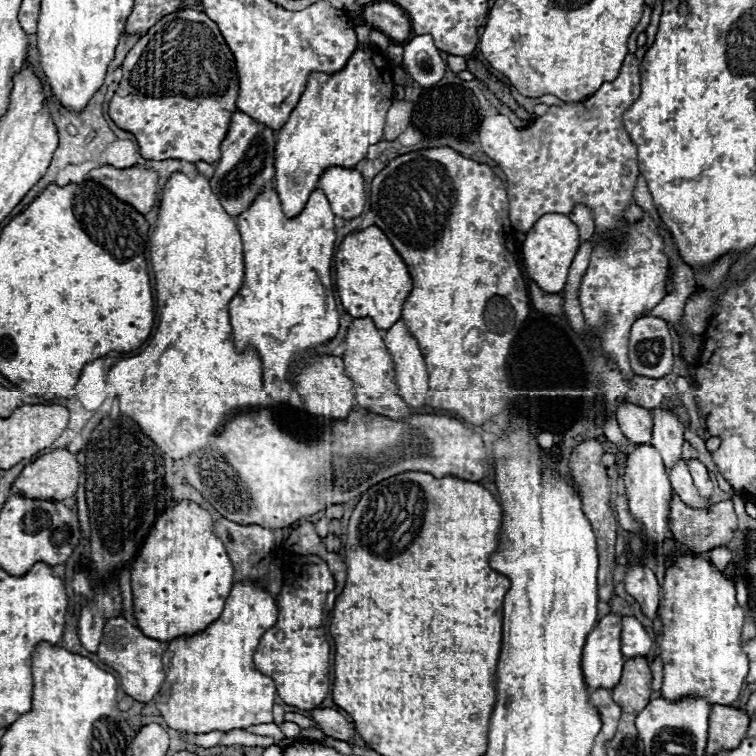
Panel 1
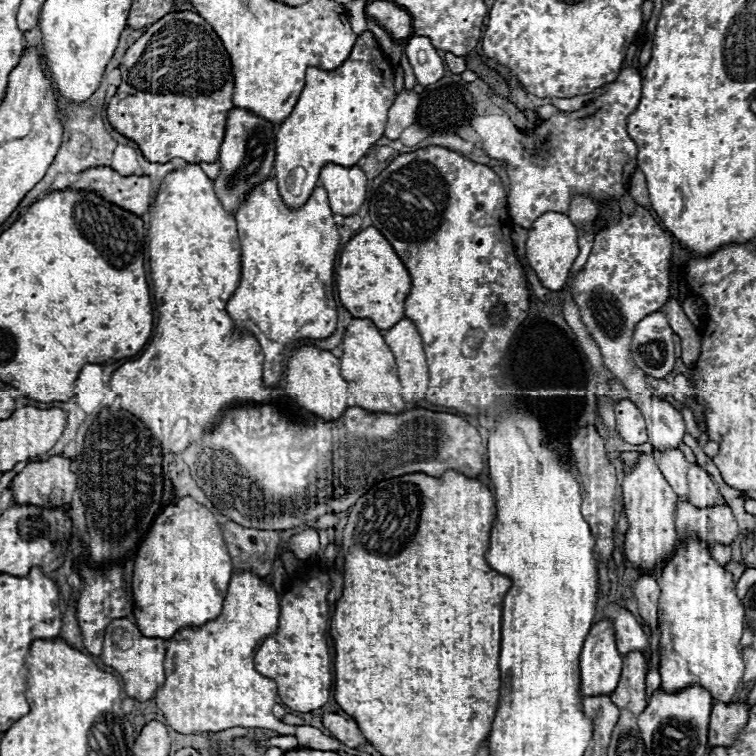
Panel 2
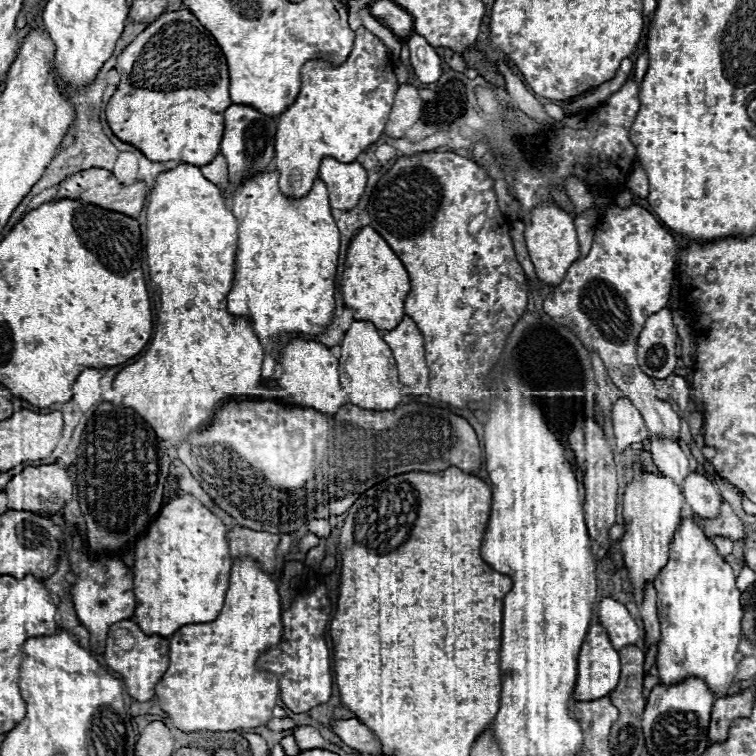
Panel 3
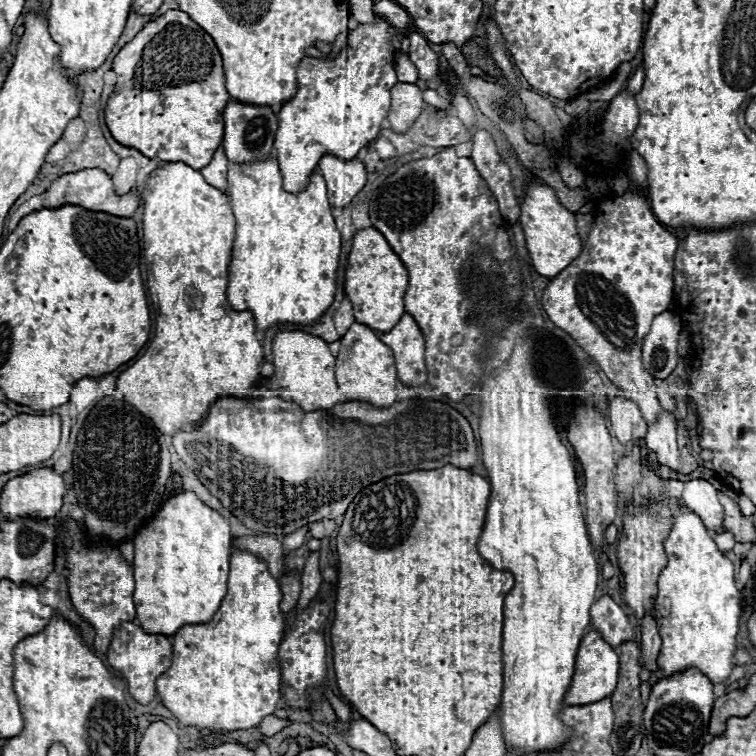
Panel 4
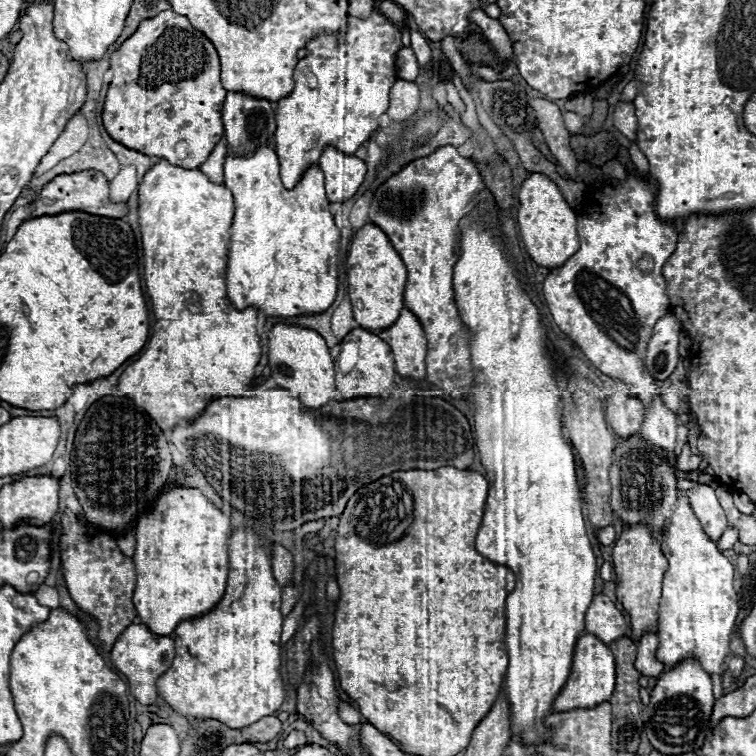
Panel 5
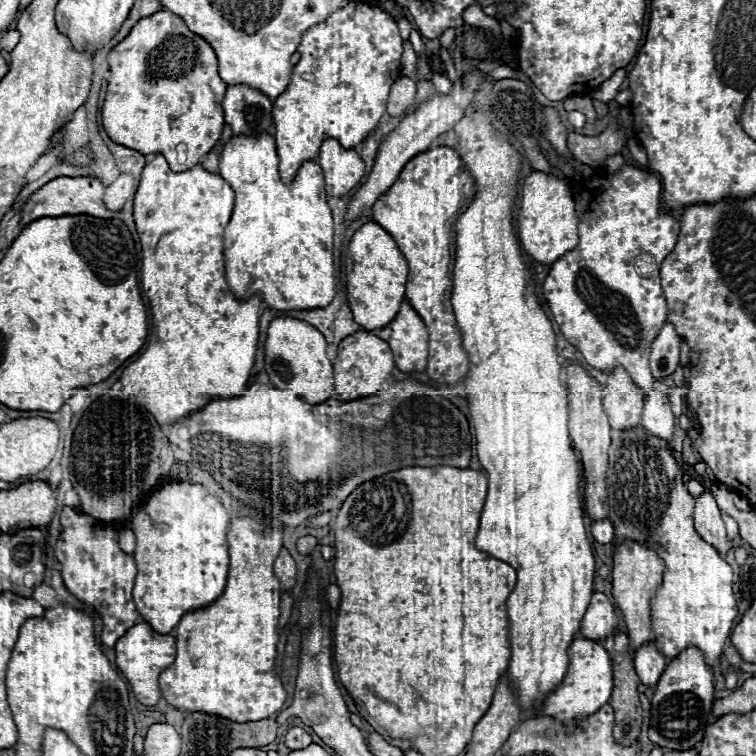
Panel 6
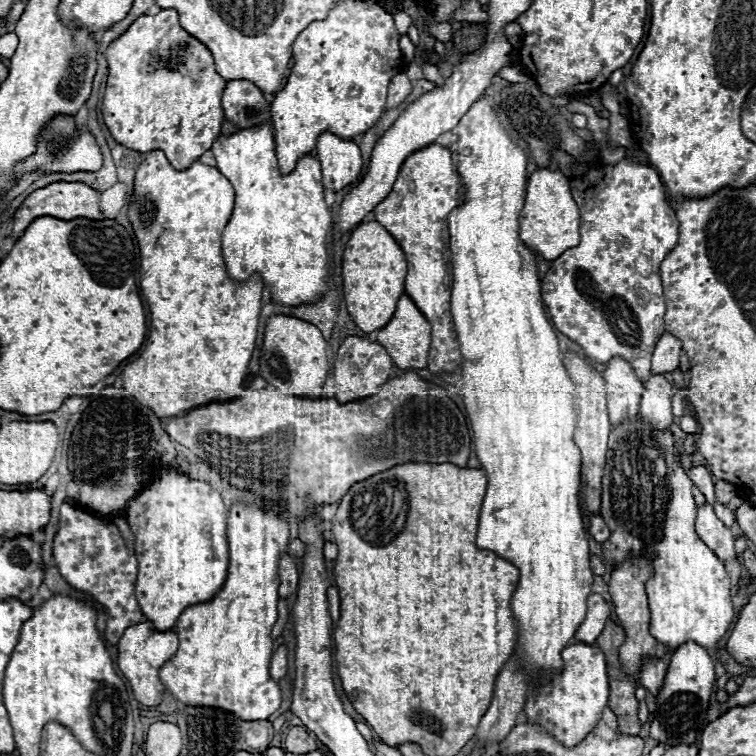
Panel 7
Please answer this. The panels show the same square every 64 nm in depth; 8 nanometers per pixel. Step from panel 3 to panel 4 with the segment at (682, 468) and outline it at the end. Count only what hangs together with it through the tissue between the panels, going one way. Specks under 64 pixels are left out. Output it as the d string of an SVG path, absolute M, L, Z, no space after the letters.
M662 412L652 424L648 424L644 442L648 448L656 452L656 458L660 464L678 472L682 462L680 462L680 454L676 446L676 426L678 426L676 416Z

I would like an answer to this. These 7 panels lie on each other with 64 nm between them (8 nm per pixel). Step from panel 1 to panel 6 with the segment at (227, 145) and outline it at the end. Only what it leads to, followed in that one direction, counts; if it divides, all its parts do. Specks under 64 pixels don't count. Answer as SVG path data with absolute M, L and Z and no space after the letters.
M246 84L228 86L222 106L234 136L262 134L272 128L272 102Z

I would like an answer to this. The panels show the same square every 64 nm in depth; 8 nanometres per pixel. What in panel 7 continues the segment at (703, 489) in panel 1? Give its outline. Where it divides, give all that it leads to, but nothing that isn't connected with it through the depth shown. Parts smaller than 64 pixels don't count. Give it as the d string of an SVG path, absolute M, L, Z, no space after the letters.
M704 504L698 508L698 518L696 518L696 532L698 536L712 548L718 560L728 562L736 560L734 552L734 536L732 532L716 518L714 510L710 504Z

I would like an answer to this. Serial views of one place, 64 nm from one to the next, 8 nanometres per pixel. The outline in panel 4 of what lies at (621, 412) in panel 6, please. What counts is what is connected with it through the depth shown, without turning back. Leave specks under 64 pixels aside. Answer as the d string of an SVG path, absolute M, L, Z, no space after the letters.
M622 394L610 400L610 428L622 444L646 436L646 420L636 402L626 400Z

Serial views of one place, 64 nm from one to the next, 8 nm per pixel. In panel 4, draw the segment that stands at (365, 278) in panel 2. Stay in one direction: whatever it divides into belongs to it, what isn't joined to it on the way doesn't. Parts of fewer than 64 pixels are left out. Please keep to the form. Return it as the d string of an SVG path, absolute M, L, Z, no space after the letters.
M364 228L356 232L346 269L346 296L354 304L356 322L380 332L388 332L390 328L394 328L394 324L398 324L400 316L404 314L402 298L406 288L408 272L386 238L376 228Z

